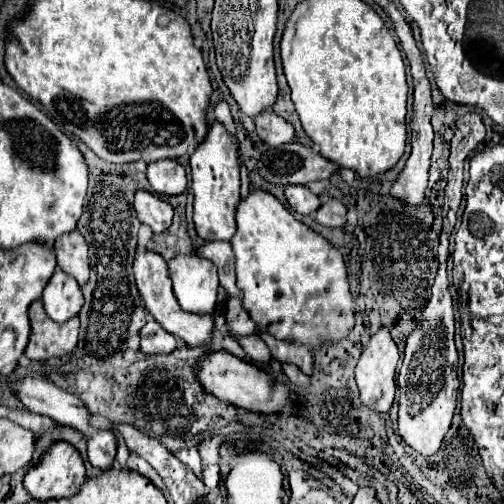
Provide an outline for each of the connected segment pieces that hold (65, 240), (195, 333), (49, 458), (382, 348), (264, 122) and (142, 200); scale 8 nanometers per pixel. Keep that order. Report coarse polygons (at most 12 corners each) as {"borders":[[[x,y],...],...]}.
{"borders":[[[80,231],[54,243],[58,267],[88,281],[88,245]],[[138,251],[134,277],[150,315],[190,347],[210,345],[214,317],[180,309],[166,261]],[[56,443],[24,477],[32,499],[72,497],[86,481],[82,457]],[[388,329],[374,333],[356,365],[366,407],[386,413],[400,351]],[[274,111],[254,117],[258,137],[272,149],[294,139],[294,127]],[[138,191],[134,209],[154,233],[172,225],[172,207],[164,199]]]}

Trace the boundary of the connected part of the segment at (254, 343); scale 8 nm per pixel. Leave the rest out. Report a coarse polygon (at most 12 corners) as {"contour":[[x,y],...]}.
{"contour":[[256,333],[232,337],[256,363],[268,363],[270,351]]}

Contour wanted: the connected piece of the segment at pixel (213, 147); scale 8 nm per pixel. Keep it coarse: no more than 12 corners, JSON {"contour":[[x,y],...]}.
{"contour":[[210,121],[190,155],[194,227],[230,241],[240,201],[238,139]]}

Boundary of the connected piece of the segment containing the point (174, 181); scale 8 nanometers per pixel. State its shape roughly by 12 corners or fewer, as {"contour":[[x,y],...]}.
{"contour":[[174,159],[150,163],[146,177],[156,193],[180,195],[186,171]]}

